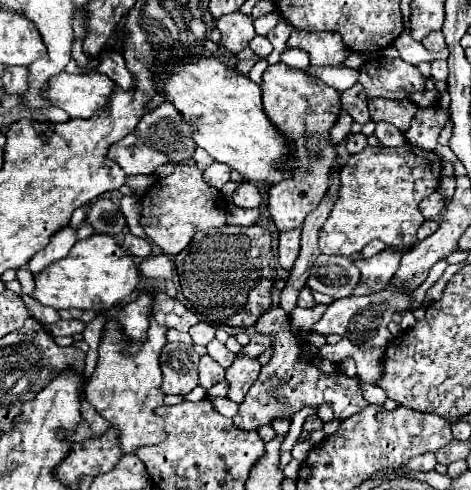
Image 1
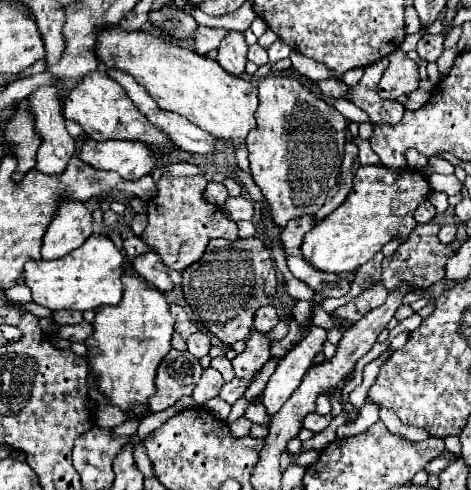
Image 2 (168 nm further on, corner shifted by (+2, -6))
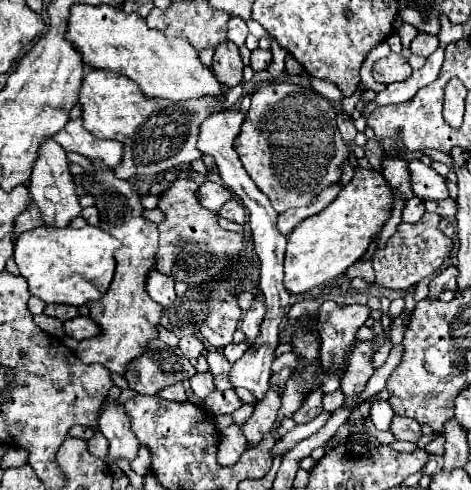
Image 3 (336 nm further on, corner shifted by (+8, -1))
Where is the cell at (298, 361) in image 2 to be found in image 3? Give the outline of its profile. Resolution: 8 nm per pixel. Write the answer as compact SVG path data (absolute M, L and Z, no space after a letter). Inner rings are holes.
M270 388L264 402L254 404L254 414L242 426L242 432L246 436L248 446L254 446L256 442L260 442L260 438L264 438L264 434L268 434L272 430L278 410L280 410L278 390Z

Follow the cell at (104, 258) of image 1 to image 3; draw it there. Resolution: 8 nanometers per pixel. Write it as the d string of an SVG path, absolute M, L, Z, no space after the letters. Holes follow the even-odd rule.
M40 226L20 234L14 248L14 260L20 274L28 280L30 294L42 298L46 304L82 306L88 300L98 300L106 294L114 276L116 248L120 248L120 242L98 226L66 226L66 230L48 230L48 226Z

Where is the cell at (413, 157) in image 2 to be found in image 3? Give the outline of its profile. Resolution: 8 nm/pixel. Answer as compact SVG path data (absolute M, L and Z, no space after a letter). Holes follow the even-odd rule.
M410 160L410 172L412 172L412 188L414 196L420 200L442 200L448 198L446 178L436 174L430 166L422 164L420 160Z

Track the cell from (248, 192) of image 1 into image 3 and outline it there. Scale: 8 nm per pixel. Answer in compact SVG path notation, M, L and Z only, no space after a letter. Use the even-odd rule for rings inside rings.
M234 198L228 200L228 202L222 206L222 210L218 212L218 216L228 218L228 220L232 220L232 222L236 222L236 224L244 224L244 222L246 222L246 218L244 218L244 208L242 208L242 204L236 202Z

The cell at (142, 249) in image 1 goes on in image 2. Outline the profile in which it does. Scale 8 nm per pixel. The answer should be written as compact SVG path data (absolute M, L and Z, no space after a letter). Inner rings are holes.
M152 251L134 257L132 267L134 267L144 279L148 279L150 283L154 283L162 293L166 293L166 291L170 291L170 289L174 287L174 283L170 281L170 277L168 277L168 273L166 273L166 269L164 269L160 257L158 257L156 253L152 253Z

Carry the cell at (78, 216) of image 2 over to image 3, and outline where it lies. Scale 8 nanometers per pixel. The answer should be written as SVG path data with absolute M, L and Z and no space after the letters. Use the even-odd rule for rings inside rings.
M48 138L38 152L38 160L36 166L32 170L32 180L30 180L30 194L32 200L38 204L44 224L52 226L52 228L64 228L70 224L72 218L76 218L80 214L80 204L78 204L78 196L76 196L76 186L72 180L72 174L68 170L68 160L66 160L66 152L60 144L56 144L52 138Z

